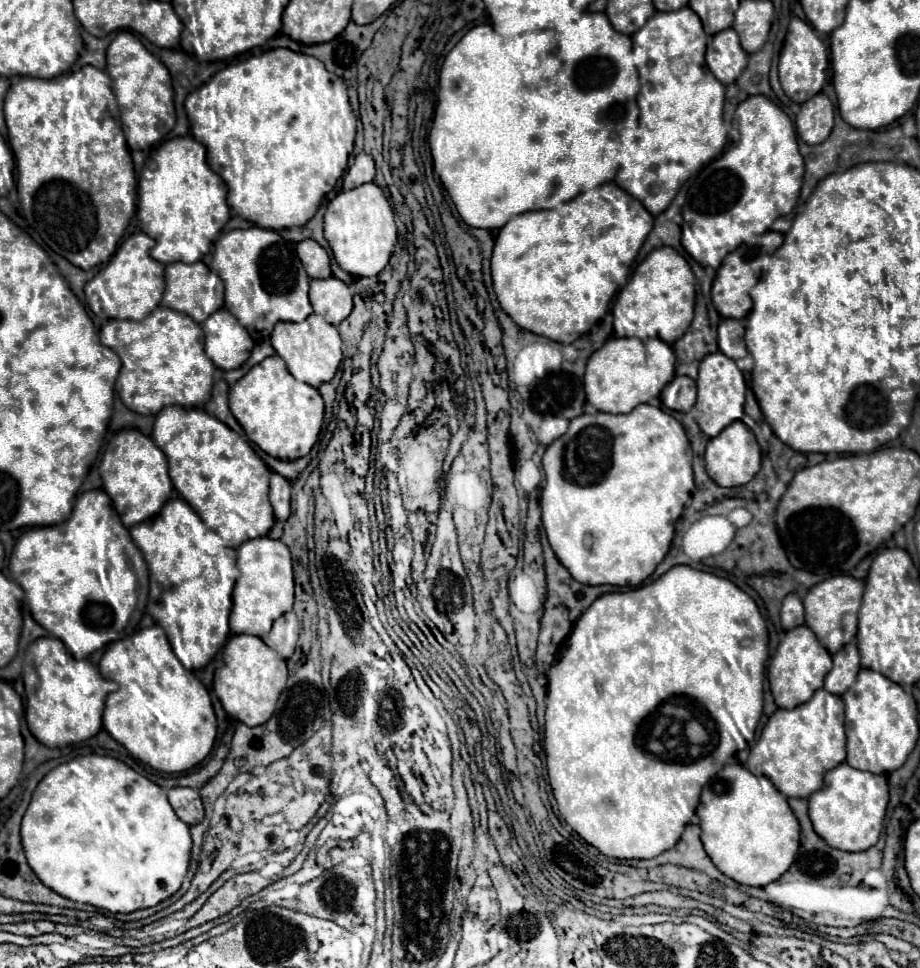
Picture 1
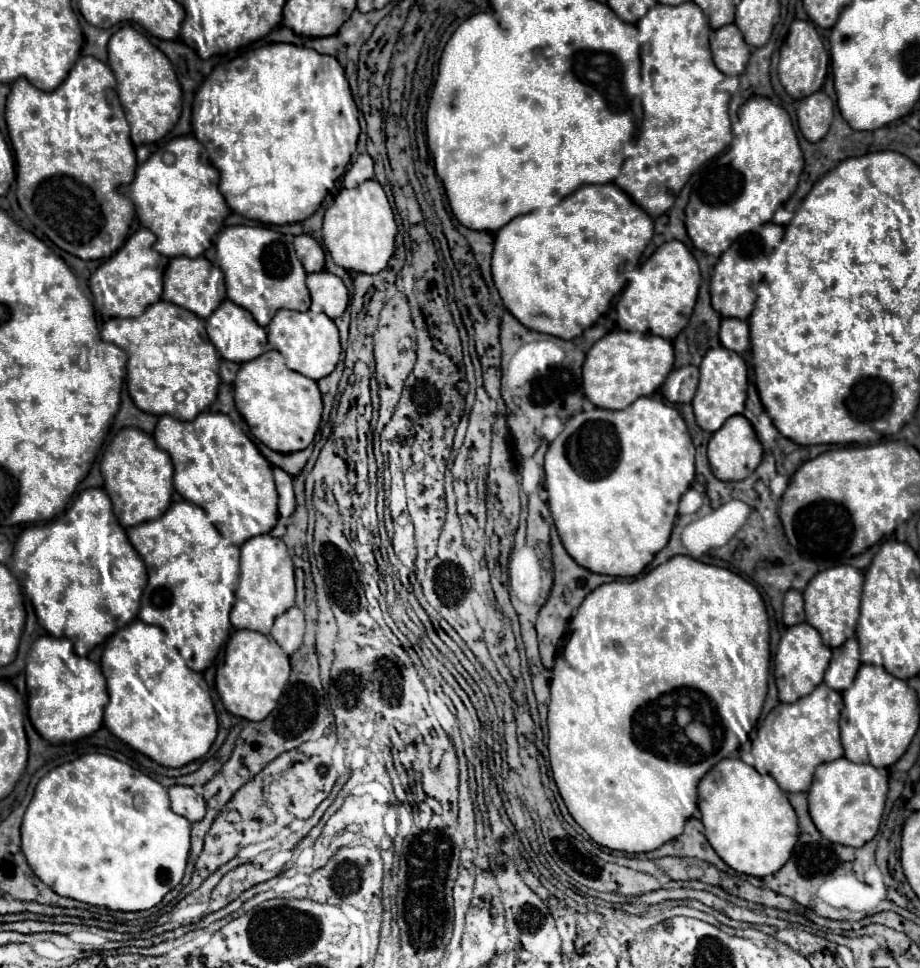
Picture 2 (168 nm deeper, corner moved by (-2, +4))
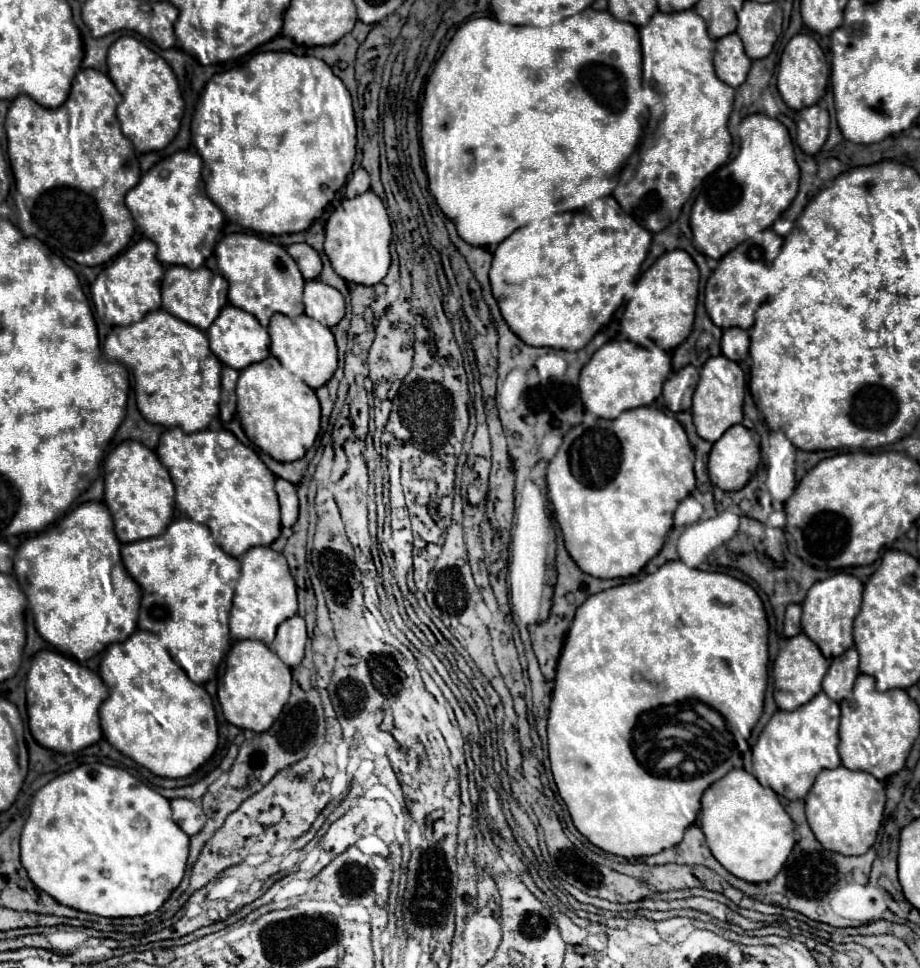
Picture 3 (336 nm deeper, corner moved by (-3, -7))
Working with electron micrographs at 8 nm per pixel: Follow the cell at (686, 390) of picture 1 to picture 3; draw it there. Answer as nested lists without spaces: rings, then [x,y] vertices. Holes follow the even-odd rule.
[[[687,365],[681,371],[673,373],[663,385],[663,397],[667,409],[673,413],[689,411],[697,381],[699,381],[699,371],[693,365]]]

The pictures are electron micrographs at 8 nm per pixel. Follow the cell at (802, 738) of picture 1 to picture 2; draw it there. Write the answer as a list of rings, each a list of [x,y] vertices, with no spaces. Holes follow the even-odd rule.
[[[818,684],[812,694],[794,704],[780,702],[757,728],[752,741],[754,768],[760,774],[770,774],[784,792],[808,792],[816,766],[844,754],[840,744],[840,710],[840,692],[826,688],[826,684]]]

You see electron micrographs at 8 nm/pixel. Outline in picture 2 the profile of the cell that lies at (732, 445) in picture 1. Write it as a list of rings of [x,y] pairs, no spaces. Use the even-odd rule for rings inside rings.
[[[732,416],[722,424],[718,432],[712,434],[708,442],[708,460],[712,466],[712,472],[718,480],[744,480],[748,478],[762,460],[762,444],[756,438],[756,432],[752,424],[744,416]]]

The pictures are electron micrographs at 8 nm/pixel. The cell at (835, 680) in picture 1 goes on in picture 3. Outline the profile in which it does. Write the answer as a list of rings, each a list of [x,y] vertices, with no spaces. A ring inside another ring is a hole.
[[[851,647],[831,661],[831,667],[823,679],[823,691],[839,703],[851,695],[857,675],[859,675],[859,653],[857,649]]]

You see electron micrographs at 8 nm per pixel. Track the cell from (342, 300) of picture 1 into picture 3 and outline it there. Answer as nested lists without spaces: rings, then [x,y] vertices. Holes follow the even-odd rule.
[[[319,279],[305,283],[303,305],[305,313],[325,327],[335,327],[345,315],[343,295]]]

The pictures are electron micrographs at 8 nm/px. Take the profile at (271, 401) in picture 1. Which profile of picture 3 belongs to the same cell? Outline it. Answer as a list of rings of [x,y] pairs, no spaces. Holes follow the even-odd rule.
[[[275,357],[263,363],[253,363],[239,373],[237,381],[236,417],[239,417],[245,435],[263,453],[277,461],[297,461],[315,443],[319,433],[321,407],[315,391],[299,377],[291,375]]]

